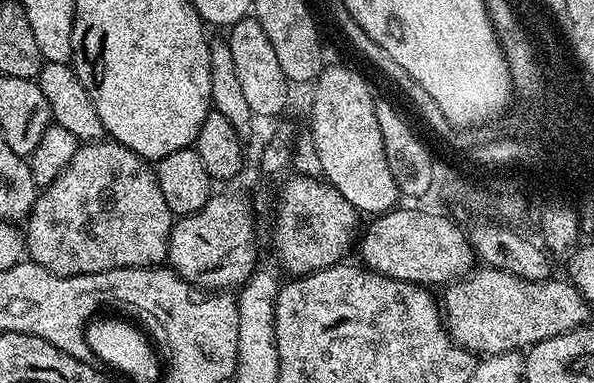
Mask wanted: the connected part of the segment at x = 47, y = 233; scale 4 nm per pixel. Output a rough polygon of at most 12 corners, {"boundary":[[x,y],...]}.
{"boundary":[[79,145],[24,222],[62,278],[166,258],[155,167]]}

